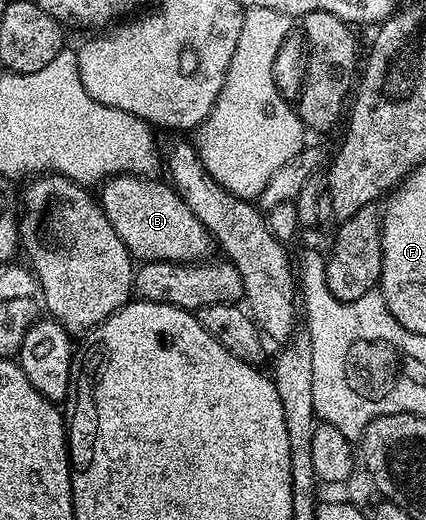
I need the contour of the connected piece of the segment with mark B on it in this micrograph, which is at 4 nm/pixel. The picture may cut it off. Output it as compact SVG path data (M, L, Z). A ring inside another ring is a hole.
M122 173L119 177L107 178L99 186L98 200L106 219L110 219L110 227L114 227L118 239L122 239L122 243L137 262L183 261L191 263L205 260L209 256L208 248L213 248L214 245L207 227L198 220L194 211L190 211L190 207L186 207L186 203L167 180L156 180L155 176L134 177L131 173Z

